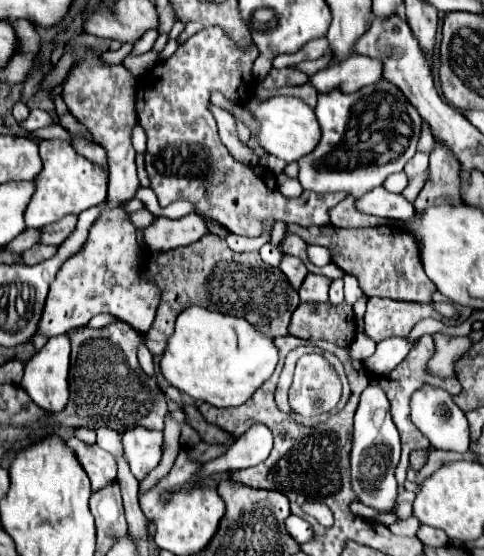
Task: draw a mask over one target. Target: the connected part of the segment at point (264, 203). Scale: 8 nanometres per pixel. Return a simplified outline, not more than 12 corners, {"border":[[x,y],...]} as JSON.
{"border":[[192,35],[136,81],[160,207],[186,199],[236,235],[326,225],[346,193],[286,199],[236,161],[210,95],[254,95],[254,42]]}

